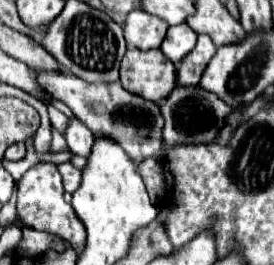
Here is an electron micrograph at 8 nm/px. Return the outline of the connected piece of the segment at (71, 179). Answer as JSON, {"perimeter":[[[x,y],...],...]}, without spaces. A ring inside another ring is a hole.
{"perimeter":[[[66,162],[66,164],[58,164],[58,170],[62,174],[62,184],[64,184],[64,190],[66,192],[76,192],[80,182],[82,182],[82,172],[78,168],[72,166],[72,162]]]}

